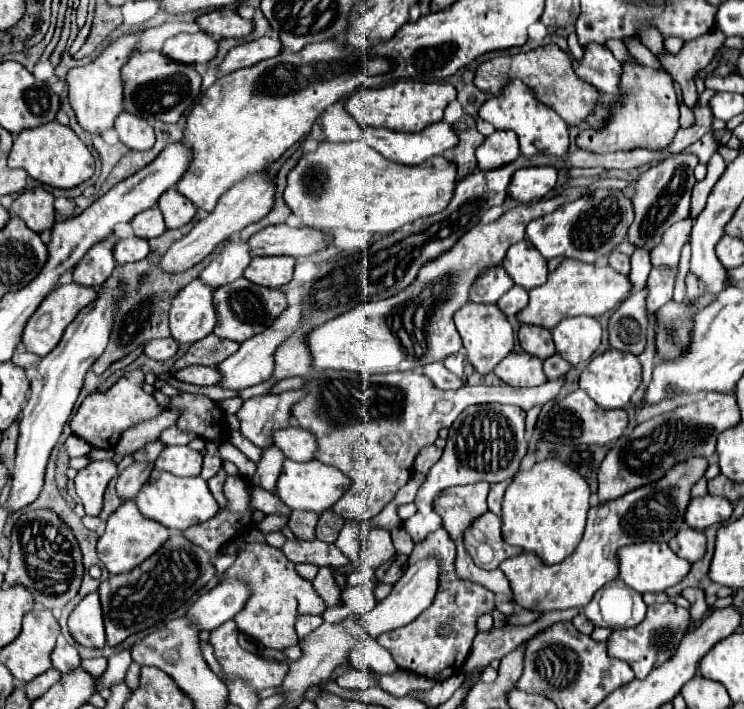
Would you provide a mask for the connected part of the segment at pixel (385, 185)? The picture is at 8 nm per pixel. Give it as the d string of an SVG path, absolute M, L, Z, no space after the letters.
M321 142L315 152L303 154L287 176L285 202L305 226L319 230L365 230L391 234L403 224L435 214L455 190L457 168L443 156L427 158L417 166L405 166L383 158L377 150L359 142Z

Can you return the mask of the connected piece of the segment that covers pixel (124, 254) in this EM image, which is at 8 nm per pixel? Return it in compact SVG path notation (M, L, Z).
M137 236L125 238L125 240L119 240L119 242L115 244L113 254L115 254L115 260L117 260L119 264L139 262L139 260L143 260L143 258L149 254L149 244L147 244L147 240L137 238Z

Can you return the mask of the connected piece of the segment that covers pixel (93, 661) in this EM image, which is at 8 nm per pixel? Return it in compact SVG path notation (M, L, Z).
M99 656L99 658L89 658L81 662L85 666L85 670L89 670L89 674L93 674L95 678L99 678L105 670L107 670L107 658Z

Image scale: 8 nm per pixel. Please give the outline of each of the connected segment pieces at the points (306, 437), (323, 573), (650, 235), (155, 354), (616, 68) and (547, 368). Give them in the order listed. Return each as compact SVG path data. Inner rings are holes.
M289 426L289 428L277 430L273 434L273 444L285 454L285 458L295 460L295 462L313 460L315 452L317 452L315 436L309 430L303 430L299 426Z
M333 566L331 568L321 568L319 574L313 580L313 588L323 598L327 608L339 604L339 598L341 598L341 590L339 590L339 586L335 582L335 572L347 574L349 570L347 568L333 568Z
M681 154L673 160L665 160L655 168L649 168L639 176L639 180L633 184L635 188L635 198L633 198L633 208L635 208L635 220L633 226L629 228L627 240L633 242L637 248L647 248L651 250L661 242L661 234L675 224L677 220L689 218L689 204L691 204L691 188L697 182L693 176L693 168L697 166L697 158L691 154Z
M161 338L161 340L153 340L145 344L145 354L153 360L169 360L177 354L179 344L173 338Z
M589 46L585 56L575 66L575 72L581 80L593 84L597 90L605 94L619 96L619 80L621 80L621 64L605 46Z
M555 354L555 356L551 356L551 358L547 358L547 360L543 362L543 372L545 372L545 376L547 376L549 380L559 378L561 374L567 374L569 370L571 370L569 362L565 362L559 354Z

